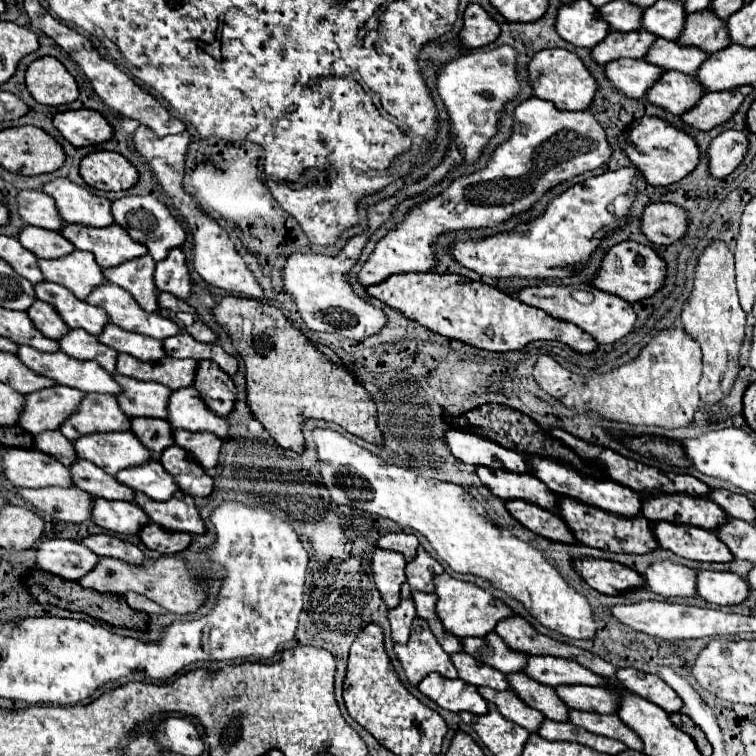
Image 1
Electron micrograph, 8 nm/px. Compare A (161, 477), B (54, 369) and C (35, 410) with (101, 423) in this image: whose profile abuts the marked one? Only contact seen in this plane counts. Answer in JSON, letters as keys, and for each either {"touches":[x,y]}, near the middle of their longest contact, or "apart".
{"A":"apart","B":{"touches":[100,393]},"C":{"touches":[72,411]}}

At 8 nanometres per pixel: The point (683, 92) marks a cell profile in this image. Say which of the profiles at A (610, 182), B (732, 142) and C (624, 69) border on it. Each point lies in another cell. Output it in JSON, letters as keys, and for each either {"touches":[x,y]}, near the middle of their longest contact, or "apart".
{"A":"apart","B":"apart","C":{"touches":[653,82]}}

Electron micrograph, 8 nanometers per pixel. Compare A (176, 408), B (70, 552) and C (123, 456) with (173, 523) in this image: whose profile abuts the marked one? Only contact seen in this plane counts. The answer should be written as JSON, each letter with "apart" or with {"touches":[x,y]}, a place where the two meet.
{"A":"apart","B":"apart","C":"apart"}

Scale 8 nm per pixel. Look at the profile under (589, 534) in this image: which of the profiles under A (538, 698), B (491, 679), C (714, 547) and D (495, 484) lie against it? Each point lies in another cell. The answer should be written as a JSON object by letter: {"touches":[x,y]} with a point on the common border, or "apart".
{"A":"apart","B":"apart","C":{"touches":[652,534]},"D":{"touches":[555,502]}}

